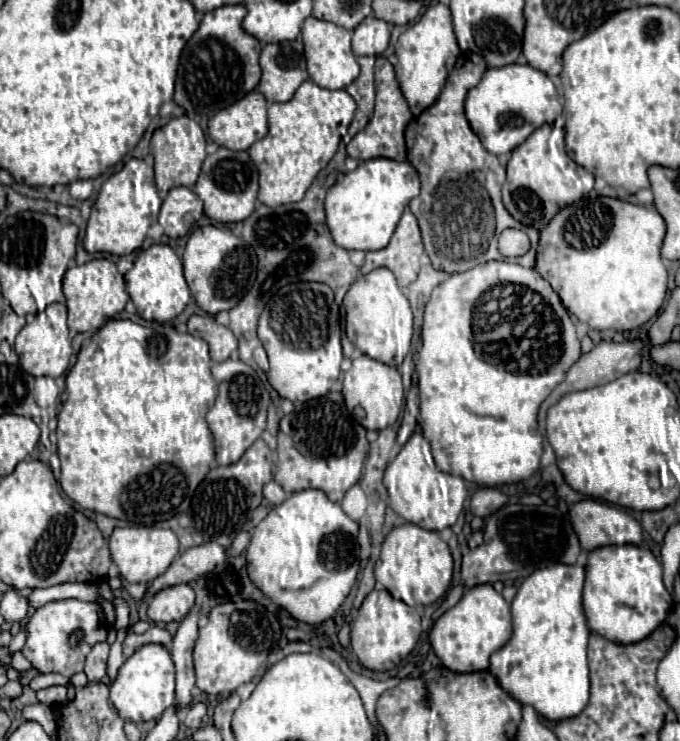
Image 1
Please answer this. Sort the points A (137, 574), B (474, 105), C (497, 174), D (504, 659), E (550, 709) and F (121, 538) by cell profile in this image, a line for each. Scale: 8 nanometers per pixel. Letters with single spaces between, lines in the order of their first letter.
A F
B
C
D E

